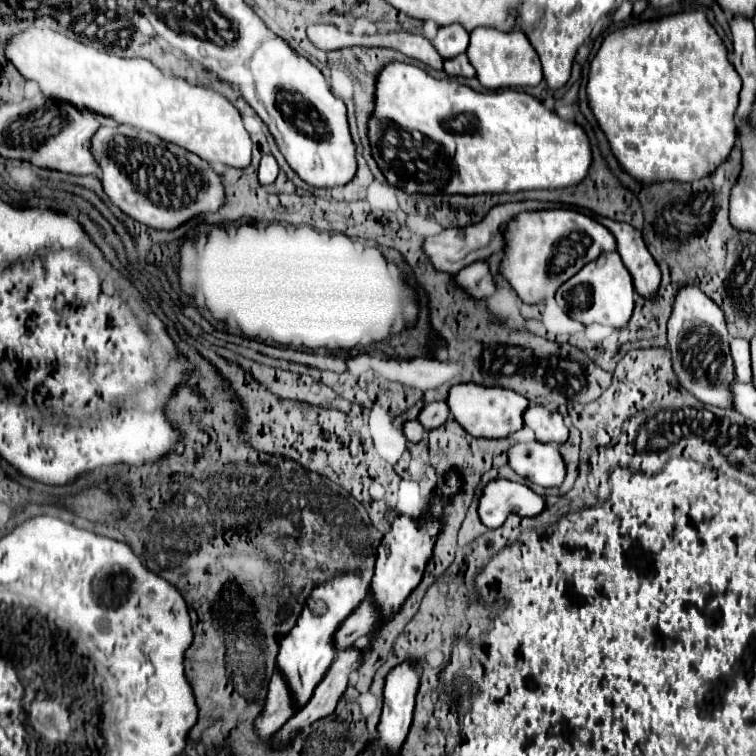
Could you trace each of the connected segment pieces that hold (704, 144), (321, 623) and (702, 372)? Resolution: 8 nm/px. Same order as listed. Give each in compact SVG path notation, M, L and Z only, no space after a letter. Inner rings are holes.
M683 11L683 13L673 13L673 15L665 15L659 19L649 19L649 21L641 21L641 23L633 23L627 25L623 29L613 31L611 35L607 35L597 51L597 55L591 61L589 67L589 83L587 83L587 93L589 93L589 103L593 109L595 119L599 121L601 129L605 131L609 145L615 153L615 157L619 159L619 163L623 165L623 169L627 173L631 173L635 179L643 181L643 183L653 183L653 181L665 181L665 179L677 179L677 181L693 181L693 179L701 179L707 173L715 171L715 167L725 161L725 157L729 155L731 147L735 145L735 121L733 121L733 113L737 109L737 99L739 99L739 91L741 91L741 79L737 77L737 71L733 69L733 65L727 59L727 49L721 41L721 37L717 35L717 31L713 29L713 25L707 21L703 11Z
M357 573L325 581L311 593L295 629L281 641L277 667L283 673L287 689L291 691L291 701L295 703L295 709L303 707L311 699L315 685L323 679L331 665L331 659L335 655L335 647L331 645L331 633L335 633L339 621L343 621L343 617L347 617L347 613L351 613L351 609L355 609L355 605L367 597L367 591L367 585L359 579Z
M683 287L679 291L669 319L669 347L673 353L673 371L681 387L685 387L693 397L697 397L703 403L735 411L733 393L731 393L731 383L735 383L735 373L737 373L737 381L741 383L753 381L749 341L737 337L731 341L731 351L729 351L729 335L727 335L723 311L701 289Z

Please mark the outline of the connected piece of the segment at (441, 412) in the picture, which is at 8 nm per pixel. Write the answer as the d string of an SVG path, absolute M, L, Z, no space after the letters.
M433 401L433 403L427 403L427 405L421 409L421 413L417 415L417 421L429 431L429 429L435 429L435 427L443 425L443 423L447 421L447 417L449 417L447 403L445 403L445 401L441 401L441 403Z

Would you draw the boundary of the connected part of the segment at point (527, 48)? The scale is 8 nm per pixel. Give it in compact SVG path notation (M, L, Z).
M477 27L471 31L467 57L475 67L477 79L487 89L501 87L535 87L543 79L539 55L521 31L499 31L493 27Z

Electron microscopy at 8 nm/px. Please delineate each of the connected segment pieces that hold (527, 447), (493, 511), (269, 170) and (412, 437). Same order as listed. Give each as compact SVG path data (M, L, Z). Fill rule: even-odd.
M541 441L517 443L507 451L507 455L513 471L535 485L559 487L565 481L567 465L557 445L547 445Z
M489 481L479 497L479 519L485 527L497 529L505 523L507 515L513 511L522 511L519 515L532 517L541 513L545 508L545 499L541 495L533 493L527 485L515 483L515 481Z
M265 155L261 159L261 165L259 165L259 181L263 185L269 185L275 181L275 177L277 177L277 163L271 155Z
M405 421L405 423L403 423L403 433L405 433L405 437L407 437L409 441L417 443L417 441L421 441L421 437L423 437L423 427L421 427L417 421Z

